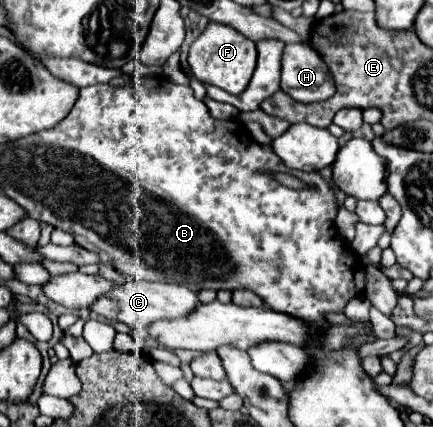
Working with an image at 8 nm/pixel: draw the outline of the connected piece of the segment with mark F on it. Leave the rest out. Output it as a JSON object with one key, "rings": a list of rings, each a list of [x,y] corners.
{"rings":[[[209,22],[209,26],[203,30],[203,34],[191,44],[189,50],[189,68],[195,74],[195,78],[203,84],[217,86],[229,94],[241,94],[255,70],[257,64],[257,46],[253,40],[247,40],[241,32],[235,32],[235,28]]]}

